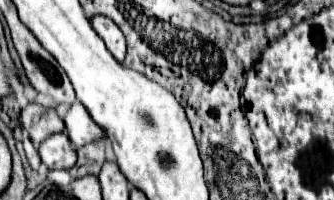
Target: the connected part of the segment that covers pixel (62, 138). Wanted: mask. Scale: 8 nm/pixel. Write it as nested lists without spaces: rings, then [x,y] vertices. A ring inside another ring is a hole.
[[[51,134],[45,138],[45,142],[37,148],[41,162],[49,170],[59,170],[59,168],[71,168],[77,162],[77,154],[67,138],[67,134]]]

